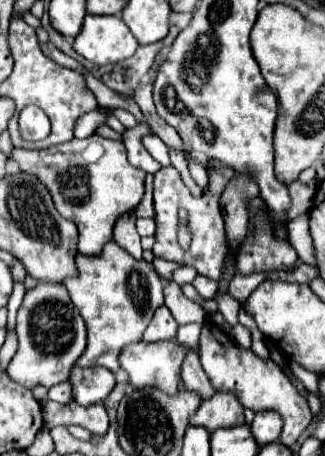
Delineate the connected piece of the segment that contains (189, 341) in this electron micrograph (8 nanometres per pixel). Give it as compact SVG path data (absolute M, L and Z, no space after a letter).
M186 324L186 326L178 328L176 340L186 344L186 346L190 346L190 348L196 348L198 336L200 336L200 324Z

